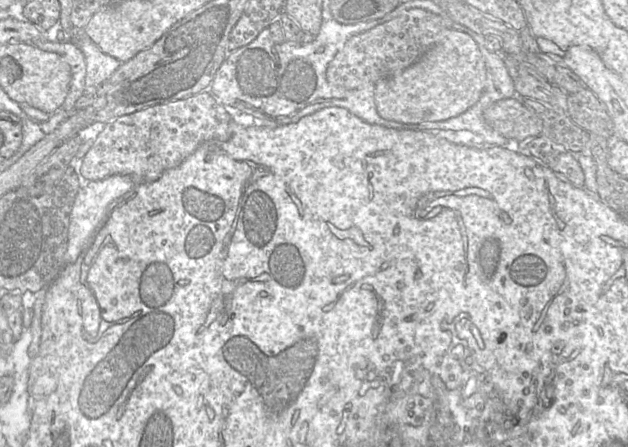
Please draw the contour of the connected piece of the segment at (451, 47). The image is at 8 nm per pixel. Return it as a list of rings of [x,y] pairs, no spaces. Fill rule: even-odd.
[[[445,29],[440,35],[440,40],[415,63],[399,74],[381,79],[375,84],[376,108],[382,118],[404,124],[447,120],[464,113],[478,102],[484,91],[486,79],[485,60],[475,40],[464,32]]]

